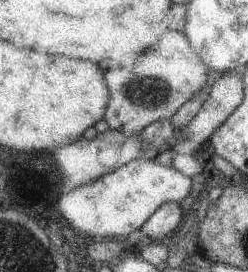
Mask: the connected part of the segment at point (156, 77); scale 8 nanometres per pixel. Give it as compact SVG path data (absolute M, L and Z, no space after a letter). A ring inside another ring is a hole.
M167 29L156 43L137 59L123 57L121 61L99 61L109 99L102 119L109 129L125 135L138 134L155 120L167 120L193 96L201 91L211 71L192 51L183 32Z

